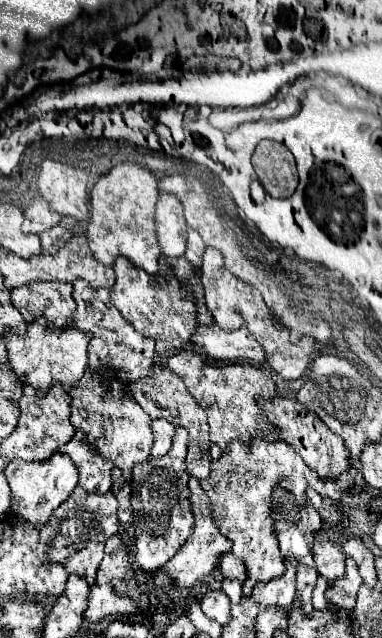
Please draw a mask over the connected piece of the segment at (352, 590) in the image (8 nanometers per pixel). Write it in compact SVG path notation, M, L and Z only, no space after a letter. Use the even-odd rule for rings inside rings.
M347 559L347 573L345 573L345 577L341 577L339 581L335 581L333 587L329 587L325 591L325 597L335 607L353 609L355 607L355 599L357 599L359 585L361 585L359 569L357 569L357 565L355 565L353 559Z

